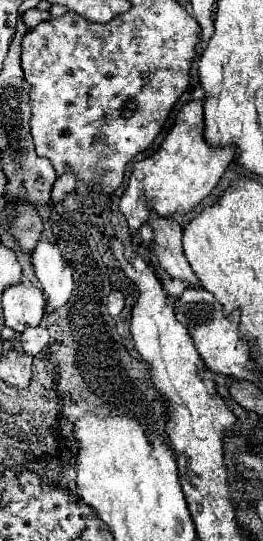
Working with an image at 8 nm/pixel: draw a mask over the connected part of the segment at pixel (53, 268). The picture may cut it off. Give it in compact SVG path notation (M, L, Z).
M38 242L32 254L32 264L36 270L36 278L42 284L48 312L56 312L62 308L72 296L72 268L62 258L60 250L54 244Z

